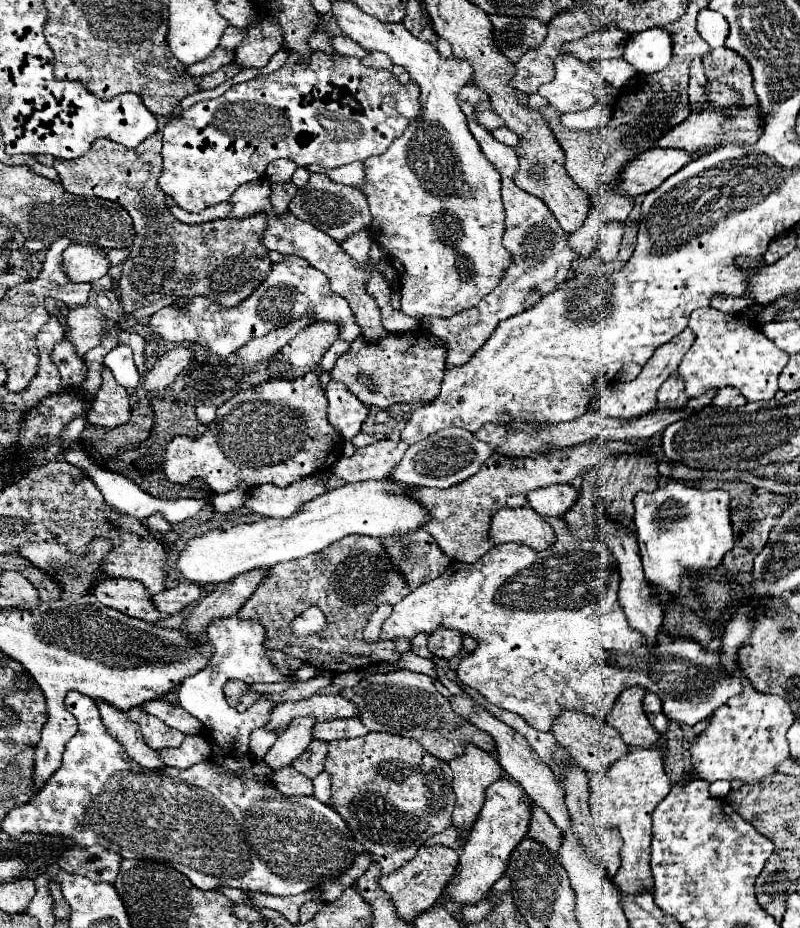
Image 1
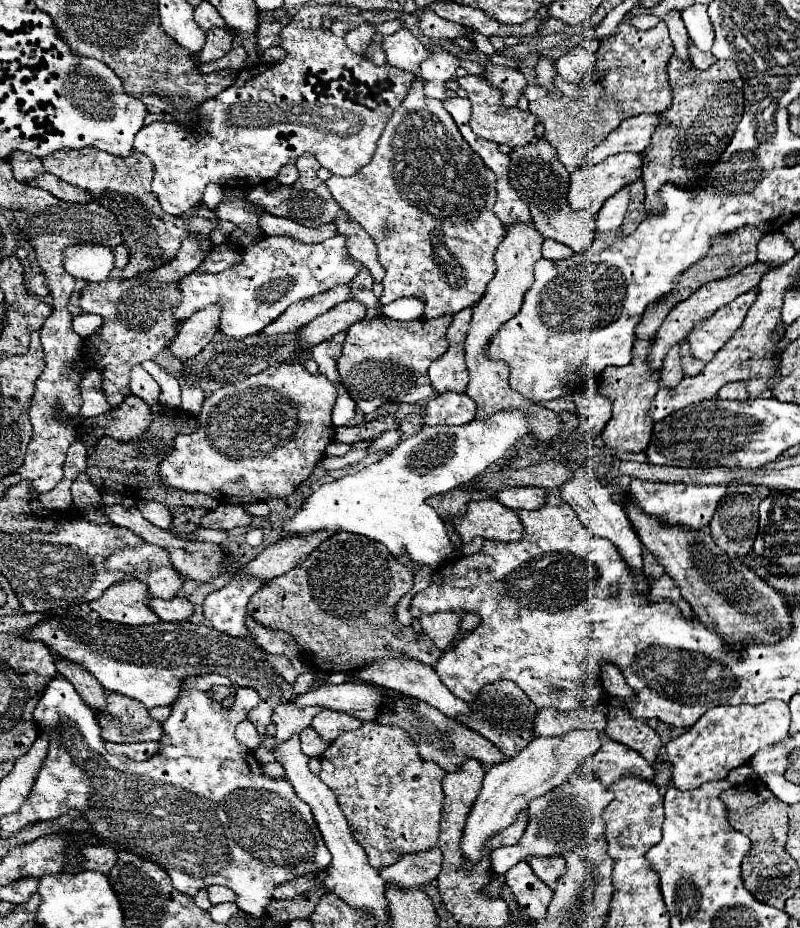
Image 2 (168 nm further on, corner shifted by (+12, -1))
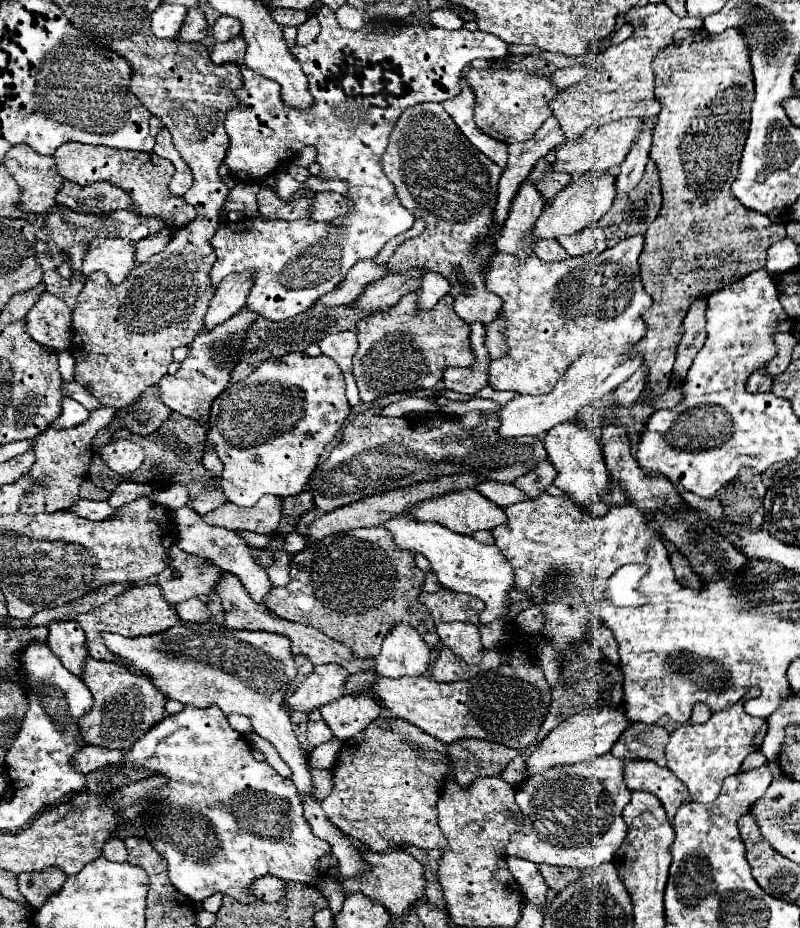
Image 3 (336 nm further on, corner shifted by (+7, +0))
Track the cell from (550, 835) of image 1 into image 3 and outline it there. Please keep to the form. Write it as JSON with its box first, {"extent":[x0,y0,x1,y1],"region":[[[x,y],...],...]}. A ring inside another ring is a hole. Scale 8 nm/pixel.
{"extent":[539,865,581,891],"region":[[[539,865],[539,871],[545,879],[545,883],[553,889],[553,891],[561,891],[565,889],[569,883],[577,881],[581,871],[579,869],[571,869],[571,867],[553,867],[553,865]]]}

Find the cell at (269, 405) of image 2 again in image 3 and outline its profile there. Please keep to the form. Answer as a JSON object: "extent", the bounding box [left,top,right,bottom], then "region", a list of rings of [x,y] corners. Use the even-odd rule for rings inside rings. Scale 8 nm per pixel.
{"extent":[205,353,349,507],"region":[[[289,353],[281,359],[261,363],[249,377],[231,383],[211,405],[205,441],[205,447],[213,447],[223,463],[221,489],[227,501],[241,507],[253,507],[265,493],[277,497],[299,495],[315,471],[325,445],[341,429],[349,411],[343,373],[337,363],[325,355],[309,357],[305,353]]]}

